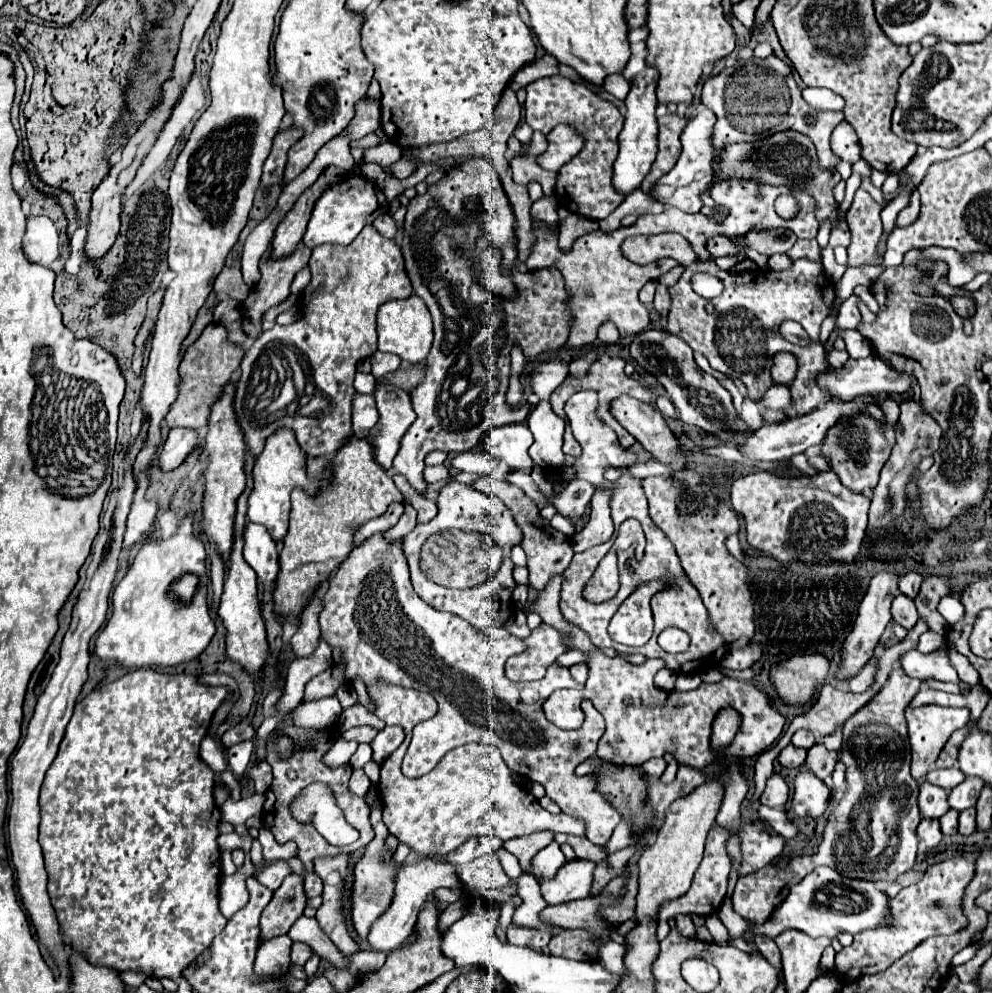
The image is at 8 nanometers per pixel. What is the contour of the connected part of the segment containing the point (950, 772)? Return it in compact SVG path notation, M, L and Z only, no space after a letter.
M935 769L935 771L929 771L927 773L927 781L933 781L933 785L939 785L947 791L951 791L953 787L957 787L961 781L965 779L963 771L961 769Z

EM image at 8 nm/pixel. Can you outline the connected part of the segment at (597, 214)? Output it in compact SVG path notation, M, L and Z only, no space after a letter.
M567 75L537 79L529 83L525 91L527 91L525 121L532 129L547 135L558 124L566 123L585 139L581 153L575 155L559 171L555 189L555 199L559 207L565 207L571 213L597 221L609 217L625 199L625 195L619 195L611 183L613 163L619 153L617 137L623 129L623 115L619 113L615 103L603 99L599 93L591 91L583 83L575 83Z

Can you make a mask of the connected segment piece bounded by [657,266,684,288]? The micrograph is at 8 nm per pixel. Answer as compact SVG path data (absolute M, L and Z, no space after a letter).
M677 266L670 271L667 271L667 273L663 273L661 277L657 279L657 281L660 284L665 285L665 287L672 287L679 281L679 277L681 277L681 273L683 273L684 267L683 266Z

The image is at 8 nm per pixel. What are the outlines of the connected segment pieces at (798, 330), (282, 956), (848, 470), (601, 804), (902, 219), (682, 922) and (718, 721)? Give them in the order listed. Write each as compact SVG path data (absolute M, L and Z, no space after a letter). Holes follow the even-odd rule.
M784 321L779 327L779 333L781 333L787 341L801 347L807 346L810 342L806 331L795 321Z
M287 935L269 939L259 947L257 959L255 959L255 973L259 977L265 975L285 975L289 971L289 951L291 951L291 939Z
M885 399L881 403L881 409L887 417L887 427L881 427L873 417L863 415L855 417L855 421L847 421L847 425L835 425L835 429L831 429L831 433L827 433L825 437L823 455L831 461L833 471L839 475L841 483L855 493L861 493L863 489L873 489L877 485L879 473L895 445L893 423L899 419L899 405L893 399Z
M379 535L379 537L371 537L367 545L353 549L329 579L329 589L323 597L323 613L319 615L319 623L321 623L321 635L333 645L335 663L339 663L341 655L345 653L345 659L347 659L345 673L349 681L353 681L355 677L361 677L365 685L371 685L371 681L377 681L379 677L383 677L383 681L391 681L395 685L427 691L439 703L437 715L429 721L419 723L413 729L412 739L401 765L401 771L407 777L421 777L429 773L441 761L441 757L447 751L455 749L457 745L465 745L465 743L491 745L501 751L503 761L513 773L521 777L537 775L537 783L541 783L547 789L547 795L561 807L563 813L585 821L585 837L591 843L605 845L609 841L615 825L621 821L621 815L597 789L597 777L575 775L575 767L587 761L589 757L593 757L597 751L597 741L601 739L605 731L603 715L591 705L589 699L583 699L581 709L585 711L585 721L579 729L565 731L549 723L543 715L545 699L553 691L563 687L581 689L581 685L573 681L569 669L561 667L559 663L551 663L547 667L547 675L539 681L533 681L533 683L507 681L503 673L505 661L511 655L523 653L527 645L521 639L509 635L505 629L491 629L491 633L477 631L465 619L447 611L437 611L431 605L427 605L419 595L413 593L407 561L403 561L401 541L395 545L389 545L385 537ZM491 729L505 729L505 739L501 733Z
M915 191L915 193L911 195L909 205L899 213L899 217L897 217L897 225L899 225L899 227L909 225L917 215L919 215L919 193Z
M675 915L675 925L679 929L679 933L683 933L683 937L695 937L695 925L691 921L691 917L687 915Z
M721 709L713 723L713 749L725 747L735 739L735 733L739 731L739 713L733 709Z

